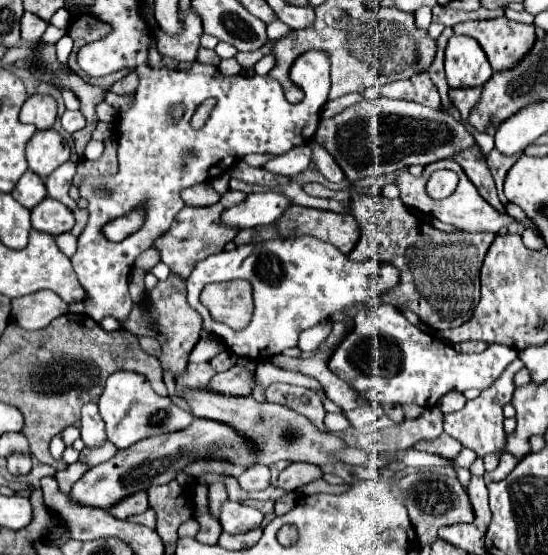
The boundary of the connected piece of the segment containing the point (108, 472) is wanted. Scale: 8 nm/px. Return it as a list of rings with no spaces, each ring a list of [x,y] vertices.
[[[194,420],[184,430],[172,434],[160,434],[146,440],[136,442],[132,448],[118,452],[108,462],[90,468],[74,486],[72,486],[72,500],[80,500],[80,504],[92,504],[96,508],[108,508],[114,502],[130,496],[134,492],[146,490],[148,486],[162,486],[176,478],[178,470],[184,470],[188,462],[200,458],[216,458],[216,460],[230,460],[234,464],[252,466],[252,446],[244,436],[236,436],[232,428],[224,428],[224,424],[216,424],[212,420]]]

